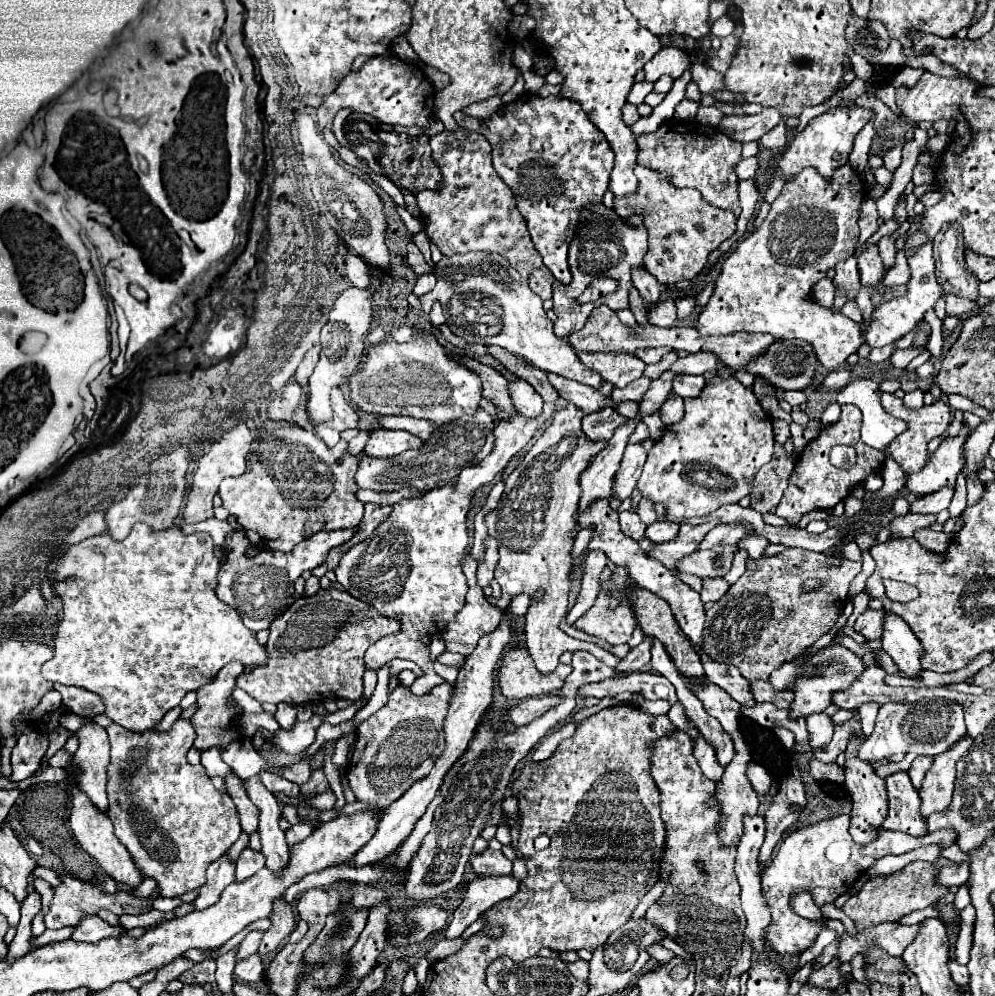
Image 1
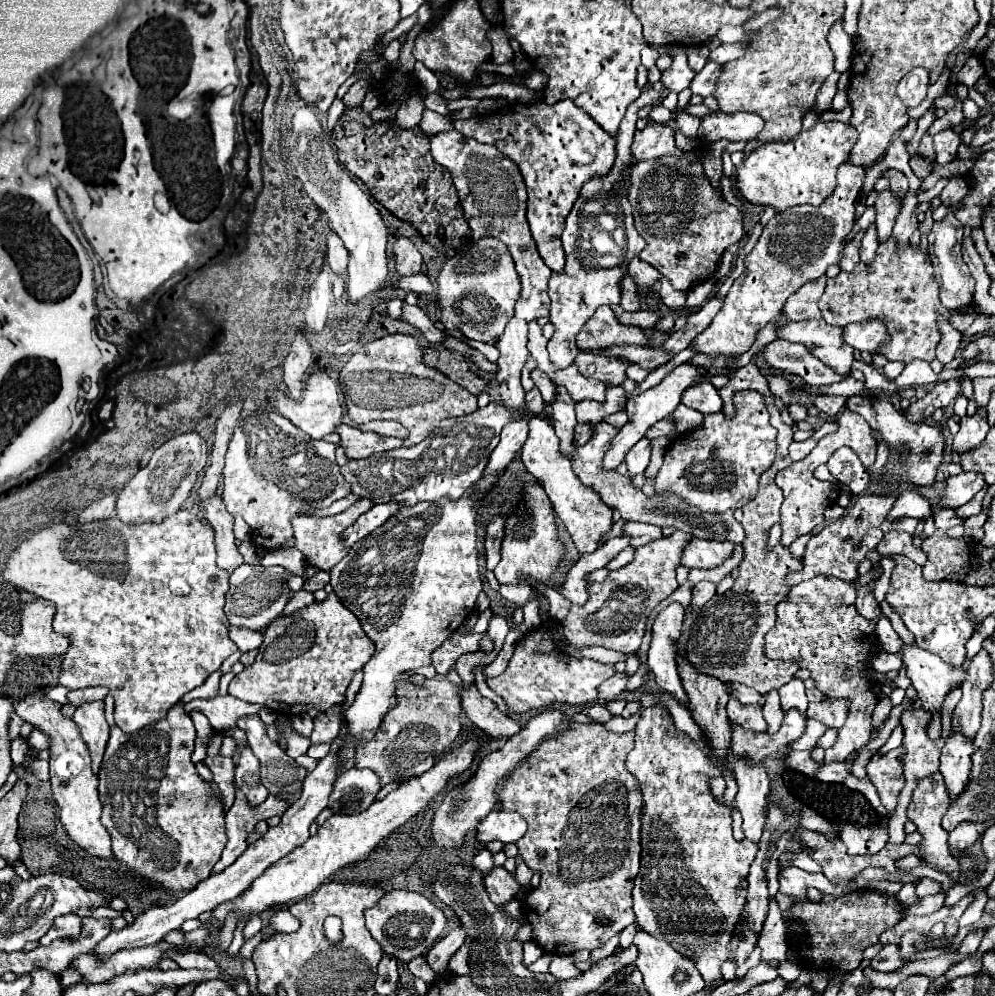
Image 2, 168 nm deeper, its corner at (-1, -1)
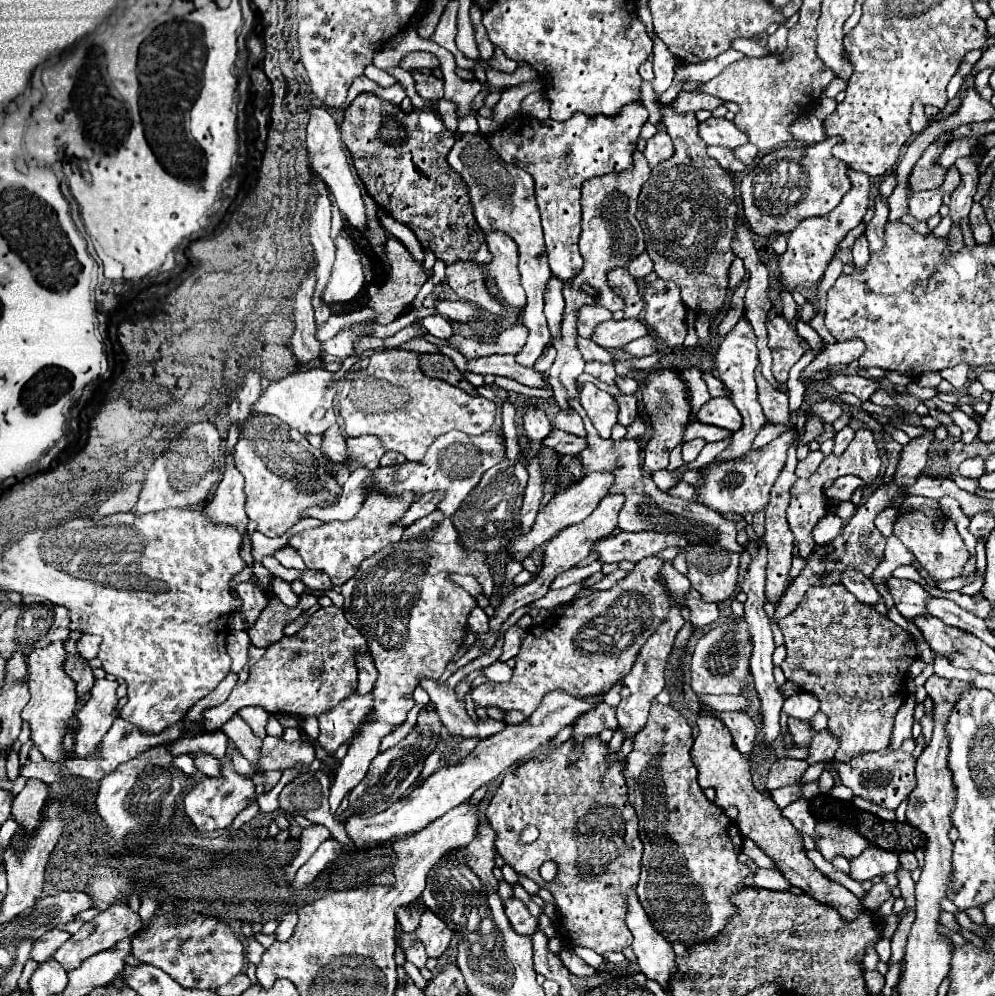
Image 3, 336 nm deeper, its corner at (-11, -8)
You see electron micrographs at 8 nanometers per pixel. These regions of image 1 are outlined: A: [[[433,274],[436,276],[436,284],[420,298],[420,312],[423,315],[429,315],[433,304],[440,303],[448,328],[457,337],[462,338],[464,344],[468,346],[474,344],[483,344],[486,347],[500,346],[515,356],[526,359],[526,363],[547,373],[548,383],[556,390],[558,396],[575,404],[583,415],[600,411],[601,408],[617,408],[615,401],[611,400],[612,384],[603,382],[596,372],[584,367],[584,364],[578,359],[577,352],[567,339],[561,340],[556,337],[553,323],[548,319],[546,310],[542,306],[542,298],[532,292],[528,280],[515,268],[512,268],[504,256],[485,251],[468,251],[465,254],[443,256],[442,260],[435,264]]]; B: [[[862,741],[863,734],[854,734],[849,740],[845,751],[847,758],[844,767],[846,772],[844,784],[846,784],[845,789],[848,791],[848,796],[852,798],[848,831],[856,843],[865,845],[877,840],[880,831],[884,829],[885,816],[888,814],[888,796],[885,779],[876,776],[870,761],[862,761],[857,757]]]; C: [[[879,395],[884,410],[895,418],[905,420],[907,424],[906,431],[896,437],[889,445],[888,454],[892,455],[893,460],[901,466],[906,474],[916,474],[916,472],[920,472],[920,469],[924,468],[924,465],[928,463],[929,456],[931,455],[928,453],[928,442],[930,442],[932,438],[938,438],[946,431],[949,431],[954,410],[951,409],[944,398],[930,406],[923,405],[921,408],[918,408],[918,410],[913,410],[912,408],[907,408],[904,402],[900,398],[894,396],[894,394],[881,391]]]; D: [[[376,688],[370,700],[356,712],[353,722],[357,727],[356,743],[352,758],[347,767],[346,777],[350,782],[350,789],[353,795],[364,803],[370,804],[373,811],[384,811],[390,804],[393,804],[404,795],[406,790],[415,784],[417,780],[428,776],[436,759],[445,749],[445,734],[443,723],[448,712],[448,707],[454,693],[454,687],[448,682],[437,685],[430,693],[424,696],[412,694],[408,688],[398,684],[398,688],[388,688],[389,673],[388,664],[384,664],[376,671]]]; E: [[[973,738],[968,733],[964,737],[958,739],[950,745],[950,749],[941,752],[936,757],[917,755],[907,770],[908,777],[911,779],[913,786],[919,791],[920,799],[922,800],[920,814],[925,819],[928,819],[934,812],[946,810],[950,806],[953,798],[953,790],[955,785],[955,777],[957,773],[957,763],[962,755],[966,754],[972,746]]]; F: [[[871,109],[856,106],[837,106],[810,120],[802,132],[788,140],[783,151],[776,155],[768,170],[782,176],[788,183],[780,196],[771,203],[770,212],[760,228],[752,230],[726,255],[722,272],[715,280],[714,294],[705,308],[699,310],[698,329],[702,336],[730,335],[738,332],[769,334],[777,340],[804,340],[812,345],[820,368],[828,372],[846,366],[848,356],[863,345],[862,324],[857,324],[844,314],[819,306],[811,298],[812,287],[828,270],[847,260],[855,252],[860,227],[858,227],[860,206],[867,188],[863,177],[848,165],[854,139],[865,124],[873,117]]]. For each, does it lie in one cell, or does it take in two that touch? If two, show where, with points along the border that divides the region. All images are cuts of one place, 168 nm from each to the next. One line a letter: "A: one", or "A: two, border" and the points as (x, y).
A: two, border (547, 373), (553, 372), (595, 388), (599, 387), (603, 382)
B: one
C: one
D: two, border (389, 689), (385, 704), (357, 727)
E: two, border (934, 757), (925, 772), (919, 790)
F: two, border (846, 162), (832, 174), (830, 179), (825, 179), (813, 167), (804, 167), (788, 183)

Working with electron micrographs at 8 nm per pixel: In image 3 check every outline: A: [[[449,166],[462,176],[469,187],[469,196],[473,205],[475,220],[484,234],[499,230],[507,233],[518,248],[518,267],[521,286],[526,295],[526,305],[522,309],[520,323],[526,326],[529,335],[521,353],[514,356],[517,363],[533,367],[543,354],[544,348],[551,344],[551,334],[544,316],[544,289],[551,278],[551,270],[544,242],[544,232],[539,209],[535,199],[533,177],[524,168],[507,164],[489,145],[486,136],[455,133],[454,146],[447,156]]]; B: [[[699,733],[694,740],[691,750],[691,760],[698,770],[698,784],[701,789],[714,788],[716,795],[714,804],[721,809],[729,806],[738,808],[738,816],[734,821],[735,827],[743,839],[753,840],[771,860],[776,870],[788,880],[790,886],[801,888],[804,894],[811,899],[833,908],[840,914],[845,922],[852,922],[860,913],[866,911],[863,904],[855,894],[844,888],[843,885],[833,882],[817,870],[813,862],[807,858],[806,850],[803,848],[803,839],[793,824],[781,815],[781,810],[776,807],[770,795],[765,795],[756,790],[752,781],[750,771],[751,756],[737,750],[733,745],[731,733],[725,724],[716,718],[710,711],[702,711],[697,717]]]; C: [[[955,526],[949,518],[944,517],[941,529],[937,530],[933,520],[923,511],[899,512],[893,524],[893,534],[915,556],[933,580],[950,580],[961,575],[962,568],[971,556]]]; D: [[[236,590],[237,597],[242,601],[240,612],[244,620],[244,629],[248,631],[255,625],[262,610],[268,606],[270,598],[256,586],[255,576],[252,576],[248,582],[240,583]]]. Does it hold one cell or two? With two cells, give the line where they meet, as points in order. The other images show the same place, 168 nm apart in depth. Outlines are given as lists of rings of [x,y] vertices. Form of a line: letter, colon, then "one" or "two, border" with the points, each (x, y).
A: one
B: one
C: one
D: one

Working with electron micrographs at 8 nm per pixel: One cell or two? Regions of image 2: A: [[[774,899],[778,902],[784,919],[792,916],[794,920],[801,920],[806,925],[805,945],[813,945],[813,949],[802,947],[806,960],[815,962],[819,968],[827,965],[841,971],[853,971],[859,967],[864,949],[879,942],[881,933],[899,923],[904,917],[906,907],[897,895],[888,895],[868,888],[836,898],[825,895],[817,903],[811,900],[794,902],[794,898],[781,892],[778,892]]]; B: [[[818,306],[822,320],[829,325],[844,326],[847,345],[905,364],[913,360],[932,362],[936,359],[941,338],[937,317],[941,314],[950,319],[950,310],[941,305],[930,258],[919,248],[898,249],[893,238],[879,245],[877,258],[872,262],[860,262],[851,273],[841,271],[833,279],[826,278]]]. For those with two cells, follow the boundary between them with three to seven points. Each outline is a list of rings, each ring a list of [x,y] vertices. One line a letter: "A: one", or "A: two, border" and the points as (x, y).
A: one
B: two, border (844, 326), (866, 318), (881, 318), (886, 323), (890, 341), (878, 352)

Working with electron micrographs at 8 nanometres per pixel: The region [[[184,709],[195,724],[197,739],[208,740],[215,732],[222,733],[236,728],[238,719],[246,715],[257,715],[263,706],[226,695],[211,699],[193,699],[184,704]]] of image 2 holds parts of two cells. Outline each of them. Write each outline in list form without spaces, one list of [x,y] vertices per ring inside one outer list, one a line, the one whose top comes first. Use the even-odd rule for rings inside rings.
[[[226,695],[226,697],[211,697],[211,699],[193,699],[184,704],[184,709],[188,714],[191,714],[193,710],[204,713],[215,732],[222,733],[236,728],[238,719],[246,715],[257,715],[263,706],[247,703],[233,695]]]
[[[193,710],[193,712],[190,714],[190,717],[195,724],[195,729],[197,730],[197,739],[211,739],[213,734],[215,734],[215,730],[213,729],[211,723],[209,723],[209,719],[205,717],[205,714],[199,712],[198,710]]]

